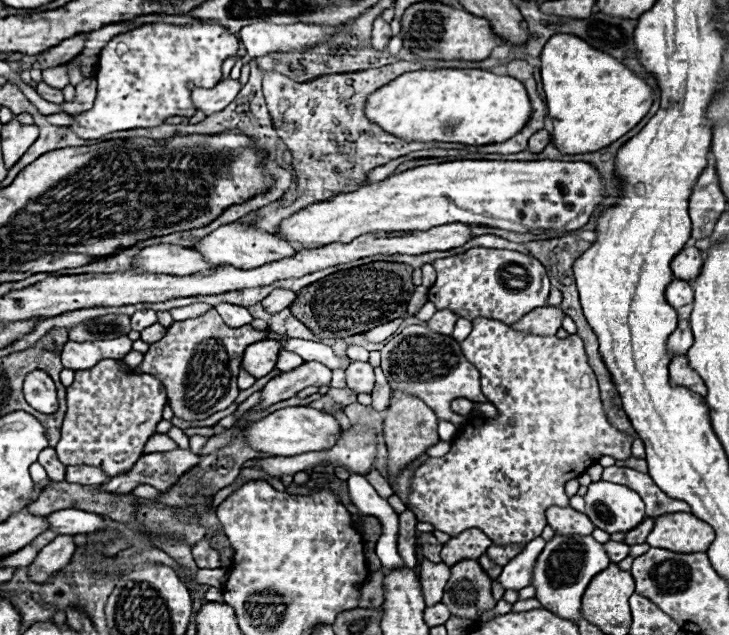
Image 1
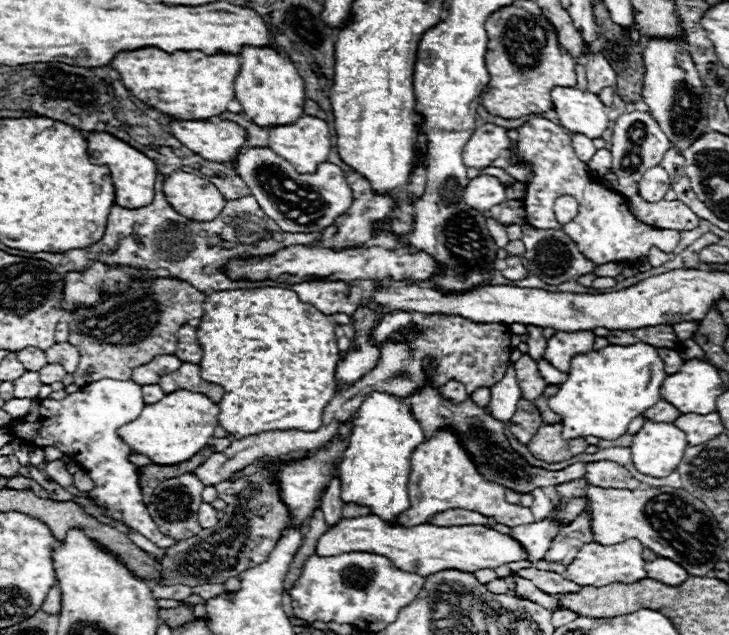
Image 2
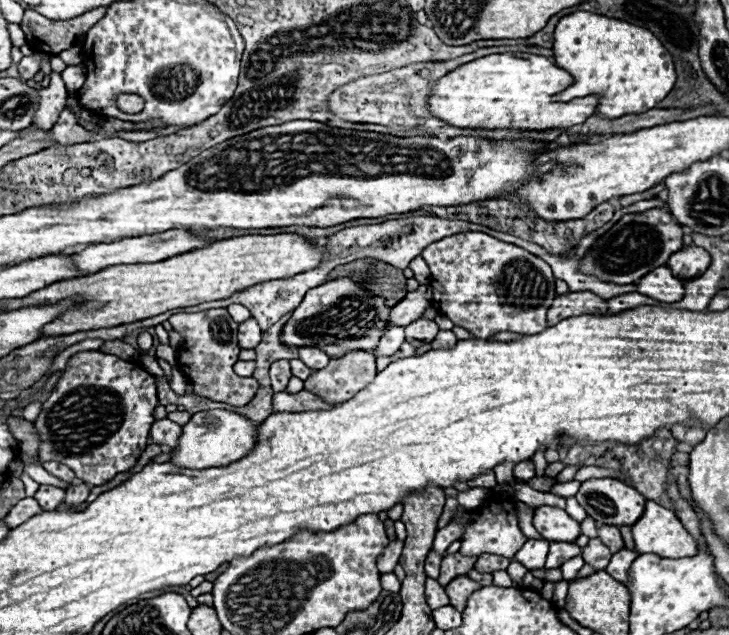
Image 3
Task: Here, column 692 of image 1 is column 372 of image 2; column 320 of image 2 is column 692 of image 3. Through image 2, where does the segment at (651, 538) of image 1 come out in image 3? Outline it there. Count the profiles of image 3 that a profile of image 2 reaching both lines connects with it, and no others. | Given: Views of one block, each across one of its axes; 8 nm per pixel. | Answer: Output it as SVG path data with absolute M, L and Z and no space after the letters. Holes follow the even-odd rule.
M648 500L640 520L632 526L636 552L654 552L664 558L696 556L698 542L688 534L676 514Z

